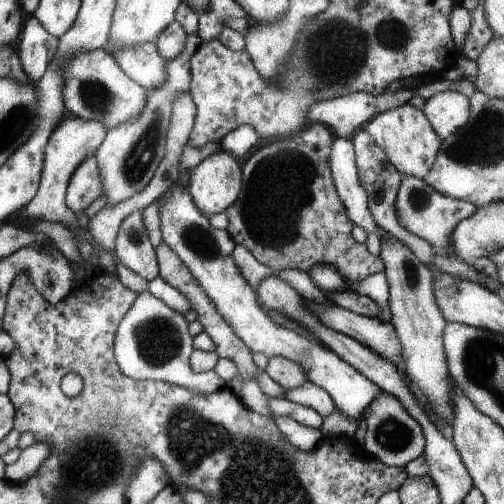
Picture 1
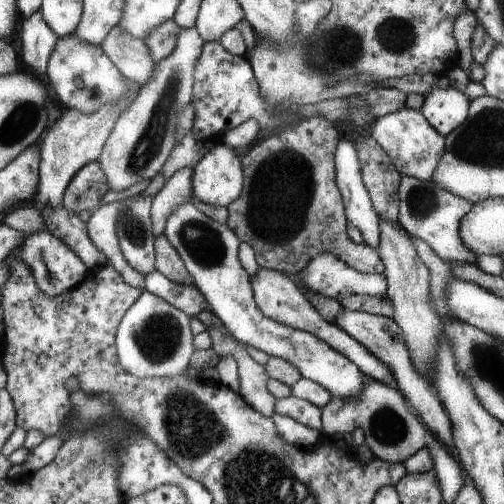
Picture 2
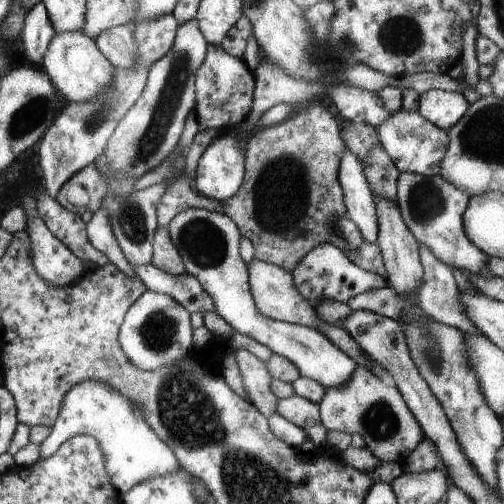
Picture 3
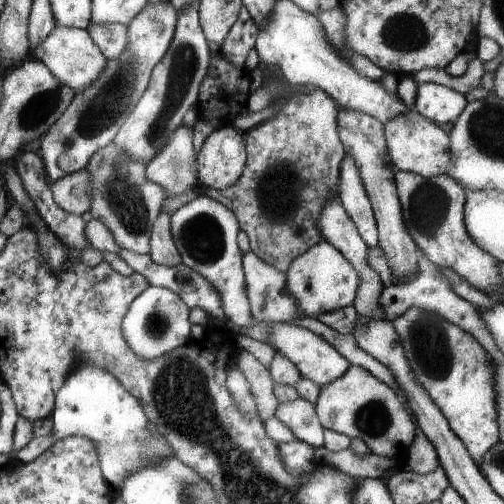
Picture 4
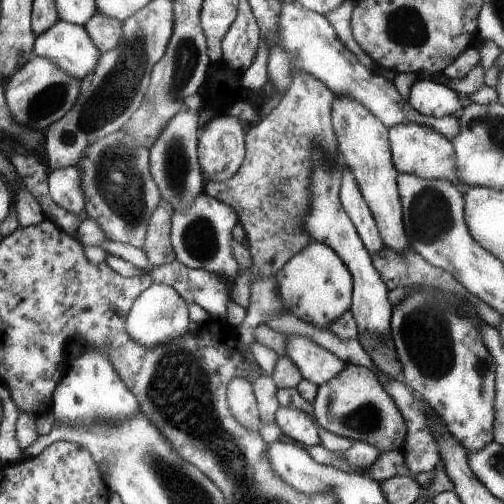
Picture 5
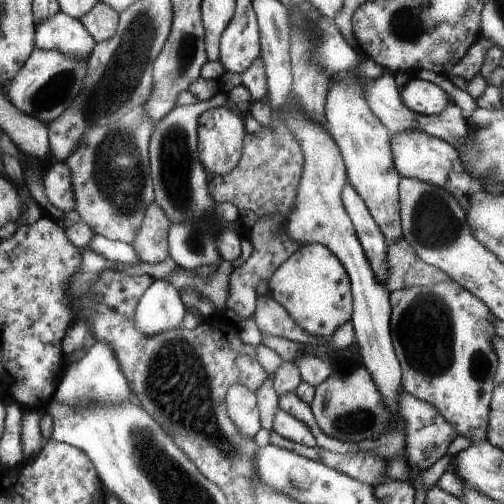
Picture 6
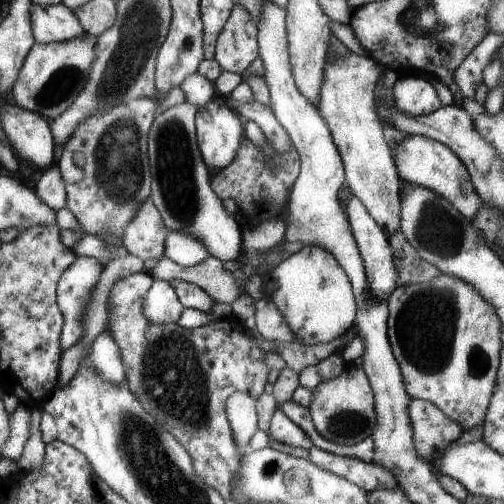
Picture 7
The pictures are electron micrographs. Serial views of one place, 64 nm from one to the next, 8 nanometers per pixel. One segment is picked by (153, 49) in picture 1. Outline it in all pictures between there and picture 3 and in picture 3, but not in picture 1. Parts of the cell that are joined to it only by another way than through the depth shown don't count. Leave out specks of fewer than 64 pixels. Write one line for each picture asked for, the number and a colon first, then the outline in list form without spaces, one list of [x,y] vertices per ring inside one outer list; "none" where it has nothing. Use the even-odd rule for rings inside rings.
2: [[[115,26],[99,46],[113,60],[117,70],[121,70],[125,80],[133,80],[143,86],[153,78],[157,62],[141,38],[133,38],[129,32],[117,30]]]
3: [[[129,24],[109,28],[101,32],[93,42],[99,46],[101,54],[105,54],[105,58],[113,64],[113,68],[133,70],[137,66],[137,42]]]

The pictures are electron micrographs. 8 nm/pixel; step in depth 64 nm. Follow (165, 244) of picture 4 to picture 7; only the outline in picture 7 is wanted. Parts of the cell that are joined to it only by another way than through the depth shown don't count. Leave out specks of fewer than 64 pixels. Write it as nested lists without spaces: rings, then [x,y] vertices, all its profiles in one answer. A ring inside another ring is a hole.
[[[145,202],[141,210],[137,212],[137,218],[133,218],[133,224],[123,234],[123,248],[129,252],[129,256],[145,260],[161,260],[165,258],[165,240],[167,240],[167,226],[161,220],[159,210],[153,206],[153,202]]]

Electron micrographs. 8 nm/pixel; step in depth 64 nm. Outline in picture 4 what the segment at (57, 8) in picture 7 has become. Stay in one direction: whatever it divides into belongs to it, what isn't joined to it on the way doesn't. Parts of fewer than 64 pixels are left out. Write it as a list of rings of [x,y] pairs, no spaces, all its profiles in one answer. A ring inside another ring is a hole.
[[[55,26],[41,44],[31,48],[31,58],[45,62],[45,66],[49,66],[53,76],[57,76],[57,80],[63,86],[69,86],[75,92],[75,96],[81,94],[81,90],[91,88],[107,66],[107,56],[93,42],[91,34],[87,30],[77,30],[67,26]]]

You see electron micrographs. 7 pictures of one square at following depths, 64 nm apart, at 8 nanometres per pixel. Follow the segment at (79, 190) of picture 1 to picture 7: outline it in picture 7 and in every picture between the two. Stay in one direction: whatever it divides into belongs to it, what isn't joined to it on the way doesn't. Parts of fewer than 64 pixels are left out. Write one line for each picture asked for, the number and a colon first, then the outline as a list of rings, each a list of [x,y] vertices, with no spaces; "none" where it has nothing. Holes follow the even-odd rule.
2: [[[89,162],[69,182],[63,194],[63,208],[75,214],[79,214],[81,210],[93,212],[93,208],[101,204],[105,192],[109,192],[109,184],[99,162]]]
3: [[[93,164],[85,166],[77,174],[73,174],[57,192],[55,200],[73,214],[83,214],[85,210],[97,212],[101,206],[101,198],[107,192],[107,180],[101,178]]]
4: [[[77,170],[69,176],[59,178],[57,182],[49,182],[53,200],[69,214],[81,216],[91,206],[91,176],[87,170]]]
5: [[[77,166],[53,170],[53,172],[49,170],[47,182],[49,182],[49,196],[57,206],[73,214],[79,214],[83,210],[85,196],[81,190],[81,176]]]
6: [[[55,162],[47,174],[43,176],[43,190],[49,202],[59,208],[61,212],[75,210],[75,200],[73,200],[73,188],[69,180],[69,170],[63,162]]]
7: [[[51,166],[49,170],[43,170],[41,178],[35,182],[35,196],[53,212],[65,208],[65,184],[61,178],[61,172],[57,166]]]

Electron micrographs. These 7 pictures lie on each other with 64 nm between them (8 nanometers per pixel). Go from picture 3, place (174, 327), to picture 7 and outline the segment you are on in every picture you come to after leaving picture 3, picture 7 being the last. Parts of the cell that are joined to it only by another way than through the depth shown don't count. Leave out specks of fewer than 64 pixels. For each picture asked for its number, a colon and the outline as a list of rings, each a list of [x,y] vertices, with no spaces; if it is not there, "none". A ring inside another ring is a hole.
4: [[[149,286],[131,302],[129,312],[123,318],[123,336],[129,348],[137,356],[145,360],[153,360],[177,346],[189,344],[191,326],[193,324],[189,322],[189,306],[173,290],[161,286]]]
5: [[[153,284],[145,292],[141,292],[141,296],[133,302],[133,308],[127,316],[125,328],[127,328],[127,332],[133,340],[137,340],[139,344],[149,348],[149,346],[167,344],[169,340],[179,338],[181,334],[185,334],[187,332],[187,322],[191,322],[187,302],[171,286]]]
6: [[[153,280],[137,304],[133,322],[141,334],[153,336],[179,328],[185,310],[187,306],[183,304],[177,288],[173,288],[167,280]]]
7: [[[155,280],[149,294],[145,294],[145,306],[143,306],[145,320],[155,326],[175,324],[181,318],[181,312],[183,312],[181,298],[173,292],[171,284]]]

